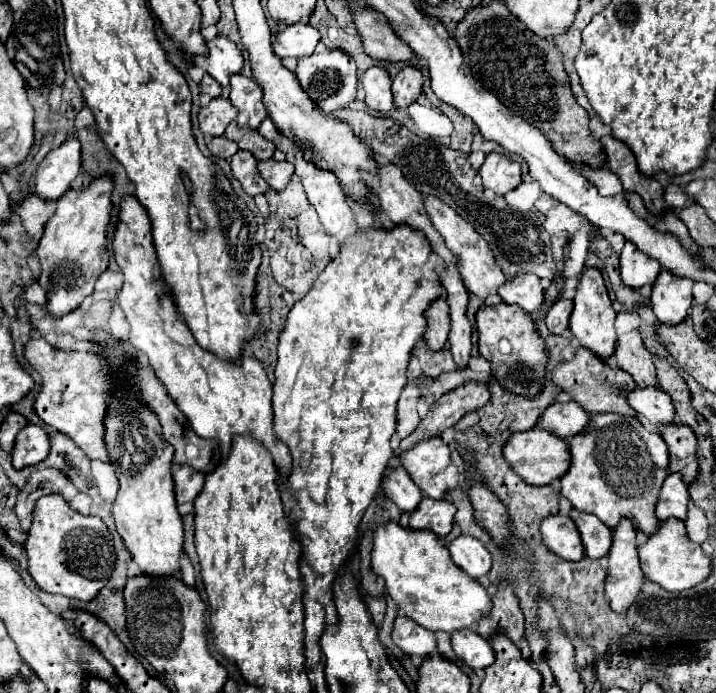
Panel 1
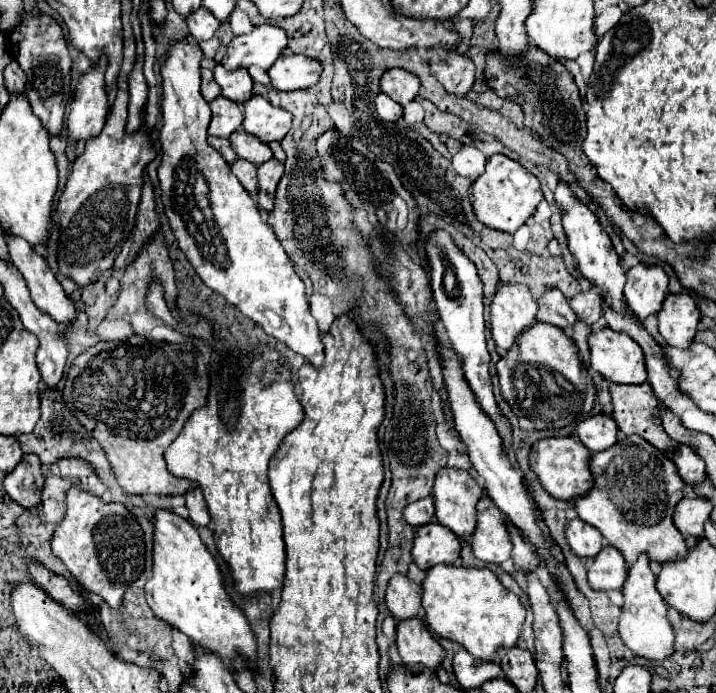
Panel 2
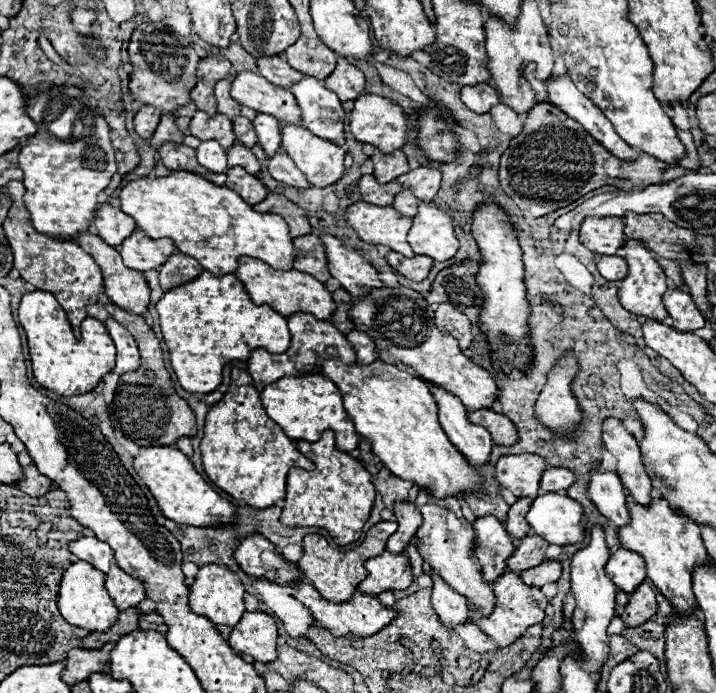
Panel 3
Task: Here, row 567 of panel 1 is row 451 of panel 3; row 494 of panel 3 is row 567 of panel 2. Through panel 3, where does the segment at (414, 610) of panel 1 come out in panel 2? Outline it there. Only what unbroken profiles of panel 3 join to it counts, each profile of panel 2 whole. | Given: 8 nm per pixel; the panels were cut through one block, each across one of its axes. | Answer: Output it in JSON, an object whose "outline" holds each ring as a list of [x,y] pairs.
{"outline":[[[434,566],[422,582],[422,606],[428,626],[442,638],[458,642],[472,656],[484,662],[496,662],[498,648],[514,648],[522,634],[526,610],[518,596],[502,586],[492,570]]]}

